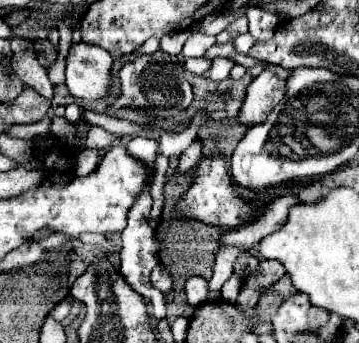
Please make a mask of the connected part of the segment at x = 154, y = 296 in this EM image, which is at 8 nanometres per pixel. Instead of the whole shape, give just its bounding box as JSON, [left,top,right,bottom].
[121,183,167,319]

